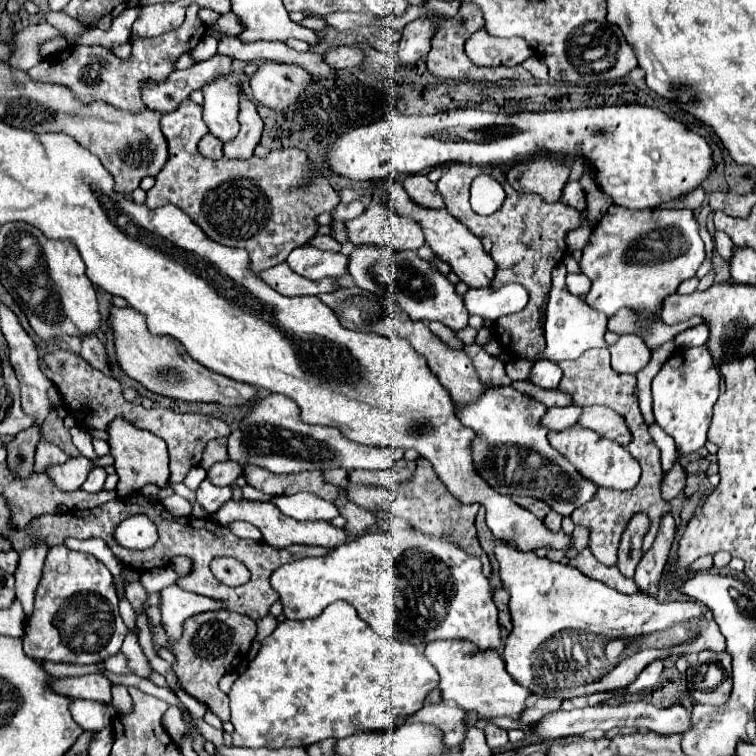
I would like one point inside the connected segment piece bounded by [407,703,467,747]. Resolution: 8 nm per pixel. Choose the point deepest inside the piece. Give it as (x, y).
(449, 719)

